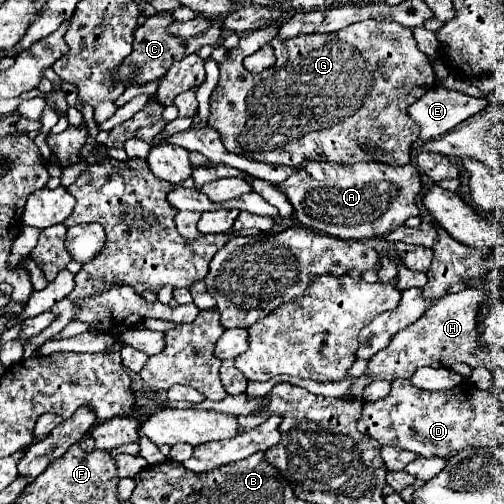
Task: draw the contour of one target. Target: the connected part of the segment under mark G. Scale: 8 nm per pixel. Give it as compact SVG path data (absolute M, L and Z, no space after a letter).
M370 19L370 21L354 23L352 27L340 29L332 35L312 33L312 35L296 35L292 39L278 39L276 37L276 25L268 25L264 29L244 33L240 37L240 43L268 43L274 49L276 63L270 69L266 69L258 75L250 73L250 71L244 71L242 59L248 53L246 53L244 45L238 45L234 49L230 49L226 61L218 65L220 67L220 81L218 81L218 85L216 85L216 89L210 97L208 127L214 127L220 133L222 143L226 145L226 149L230 153L244 155L246 159L252 159L252 161L262 161L262 163L270 163L270 165L286 165L286 167L298 167L304 161L328 161L328 163L338 163L338 165L354 165L354 163L360 163L360 161L380 161L378 155L372 155L372 149L378 147L378 149L382 149L382 163L388 163L388 165L408 165L410 163L410 149L412 149L412 143L418 139L420 127L408 117L406 109L408 109L410 103L414 103L418 97L422 97L436 83L436 75L432 71L432 65L430 65L428 57L424 53L420 53L418 47L416 47L412 29L402 27L400 23L396 23L392 19Z

